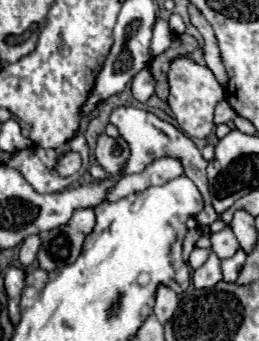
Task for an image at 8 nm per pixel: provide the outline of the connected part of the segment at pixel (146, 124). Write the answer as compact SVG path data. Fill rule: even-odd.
M120 106L116 108L112 114L110 114L110 122L120 130L120 136L128 142L130 146L130 158L128 158L128 164L124 168L124 174L132 174L132 172L142 172L148 164L152 164L154 160L162 158L162 156L180 156L180 160L184 160L184 174L194 180L194 184L198 186L198 190L202 192L204 196L204 204L206 208L196 216L198 224L200 226L210 226L218 214L216 210L212 208L212 202L210 202L210 192L208 192L208 180L206 180L206 166L208 162L202 158L200 150L196 148L196 144L182 132L178 130L176 126L172 126L170 122L166 120L160 120L156 114L152 112L146 112L146 110L140 110L140 108L134 108L134 106Z

